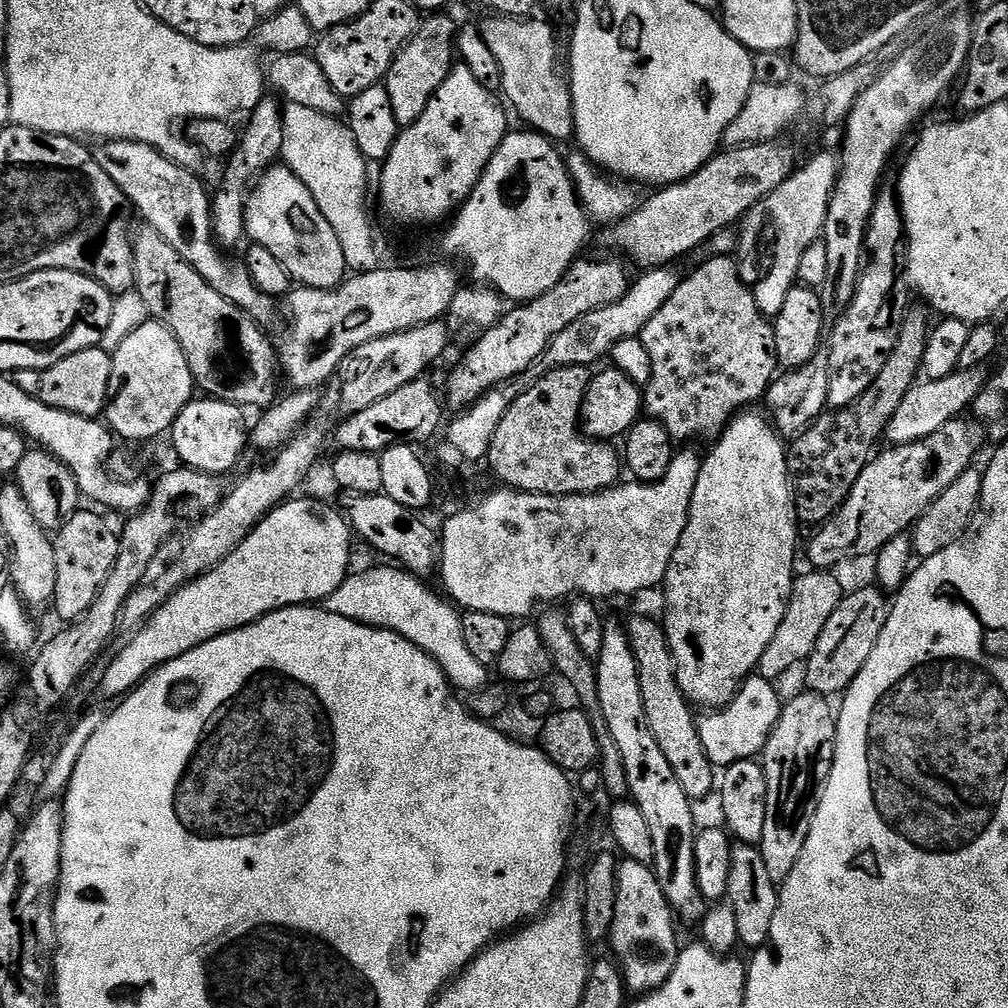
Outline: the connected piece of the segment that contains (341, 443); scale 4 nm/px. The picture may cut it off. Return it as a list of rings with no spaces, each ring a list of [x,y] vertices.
[[[421,378],[402,386],[402,390],[394,390],[394,394],[386,394],[386,398],[378,398],[366,410],[358,410],[358,414],[347,416],[336,425],[334,433],[334,444],[342,452],[374,452],[381,453],[385,448],[392,447],[393,444],[401,442],[416,442],[412,440],[428,440],[440,428],[440,415],[446,412],[445,405],[442,403],[442,396],[436,393],[434,385],[428,378]]]

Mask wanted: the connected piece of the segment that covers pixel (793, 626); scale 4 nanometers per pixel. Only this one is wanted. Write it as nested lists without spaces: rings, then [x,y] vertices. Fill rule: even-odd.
[[[808,570],[805,576],[800,574],[795,577],[786,614],[782,618],[782,622],[778,626],[778,632],[774,634],[770,646],[766,646],[766,652],[760,658],[758,665],[759,676],[776,682],[779,681],[779,676],[786,675],[795,664],[800,666],[807,661],[809,654],[814,650],[814,642],[818,642],[818,634],[822,634],[830,614],[834,614],[834,610],[838,610],[838,602],[846,595],[845,589],[840,589],[839,582],[832,575],[833,573],[828,570]]]

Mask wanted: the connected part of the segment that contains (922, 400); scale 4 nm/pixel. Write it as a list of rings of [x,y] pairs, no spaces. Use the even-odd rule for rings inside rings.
[[[987,367],[960,368],[952,372],[946,378],[937,380],[925,379],[918,382],[902,398],[902,406],[898,406],[894,417],[887,424],[885,441],[891,445],[909,444],[912,441],[920,441],[935,430],[940,430],[948,421],[963,417],[964,412],[973,407],[978,398],[978,394],[984,389],[985,384],[990,379],[990,372]]]

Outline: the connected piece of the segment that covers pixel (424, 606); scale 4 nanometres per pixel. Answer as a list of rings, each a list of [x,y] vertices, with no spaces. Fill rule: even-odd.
[[[399,567],[368,568],[365,572],[353,571],[322,601],[324,611],[350,618],[350,622],[365,624],[371,628],[390,630],[406,642],[414,642],[418,650],[430,654],[444,671],[444,676],[453,689],[461,693],[476,692],[489,687],[489,669],[466,646],[462,635],[461,613],[443,595],[435,596],[419,576]]]

